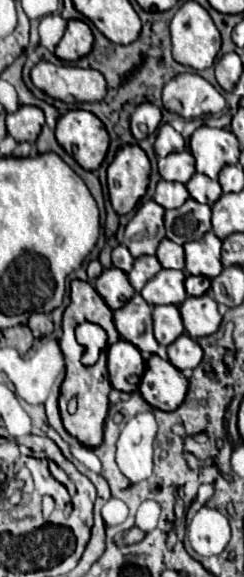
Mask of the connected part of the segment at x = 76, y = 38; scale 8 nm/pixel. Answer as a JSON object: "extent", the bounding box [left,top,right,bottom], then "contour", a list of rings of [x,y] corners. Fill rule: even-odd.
{"extent":[55,20,93,60],"contour":[[[69,20],[67,30],[55,48],[55,54],[61,60],[79,60],[87,56],[91,48],[93,48],[91,28],[81,20]]]}

